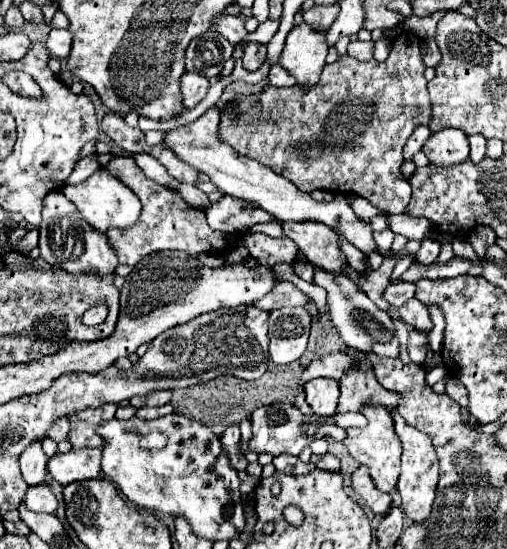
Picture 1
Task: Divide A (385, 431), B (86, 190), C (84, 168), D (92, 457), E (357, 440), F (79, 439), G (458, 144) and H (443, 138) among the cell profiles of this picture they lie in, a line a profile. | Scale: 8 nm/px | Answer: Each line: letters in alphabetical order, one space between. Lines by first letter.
A E
B
C
D
F
G H

